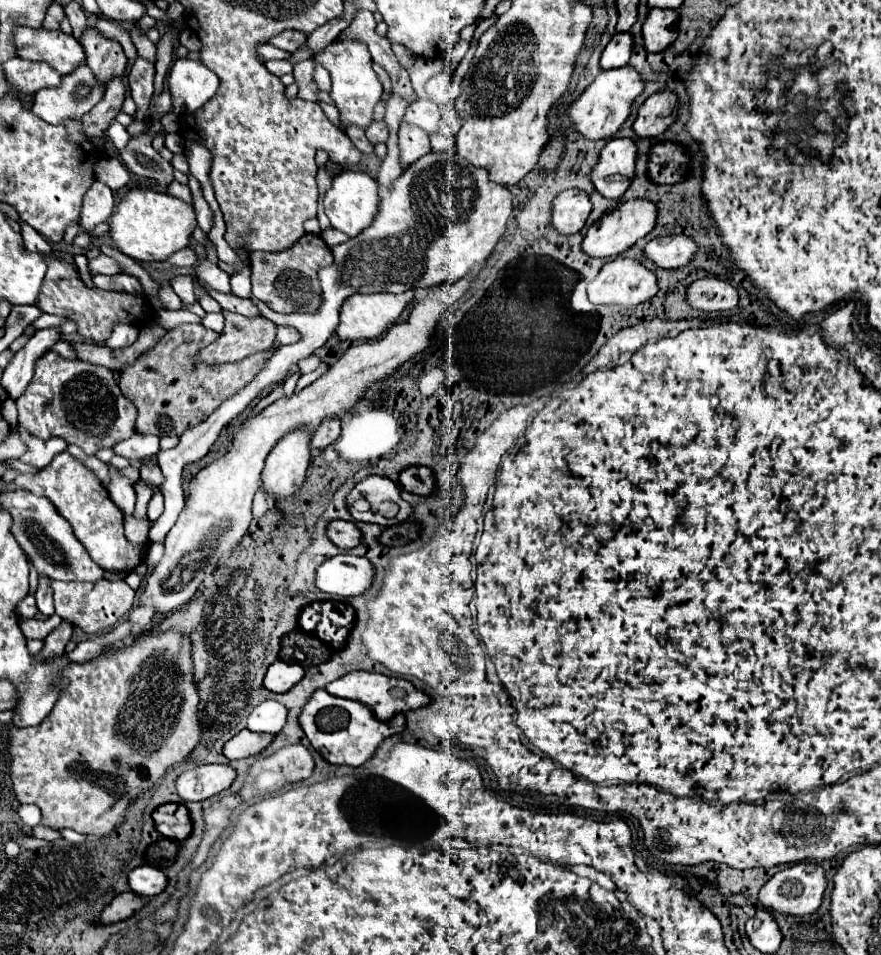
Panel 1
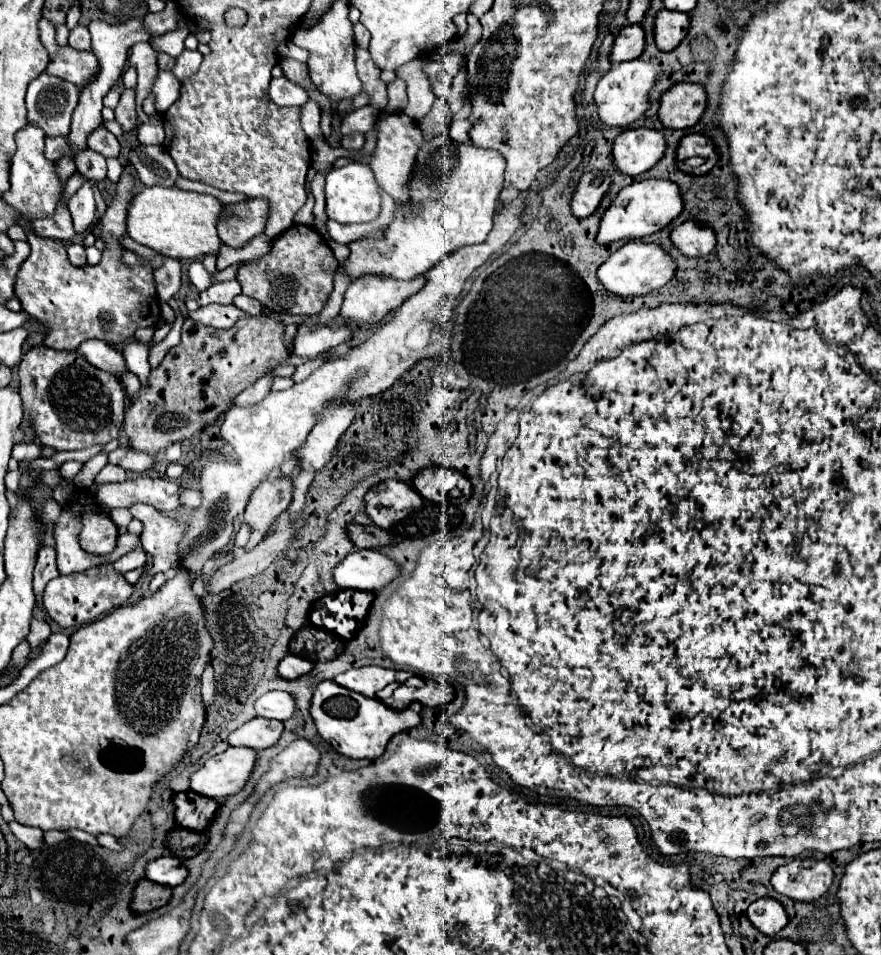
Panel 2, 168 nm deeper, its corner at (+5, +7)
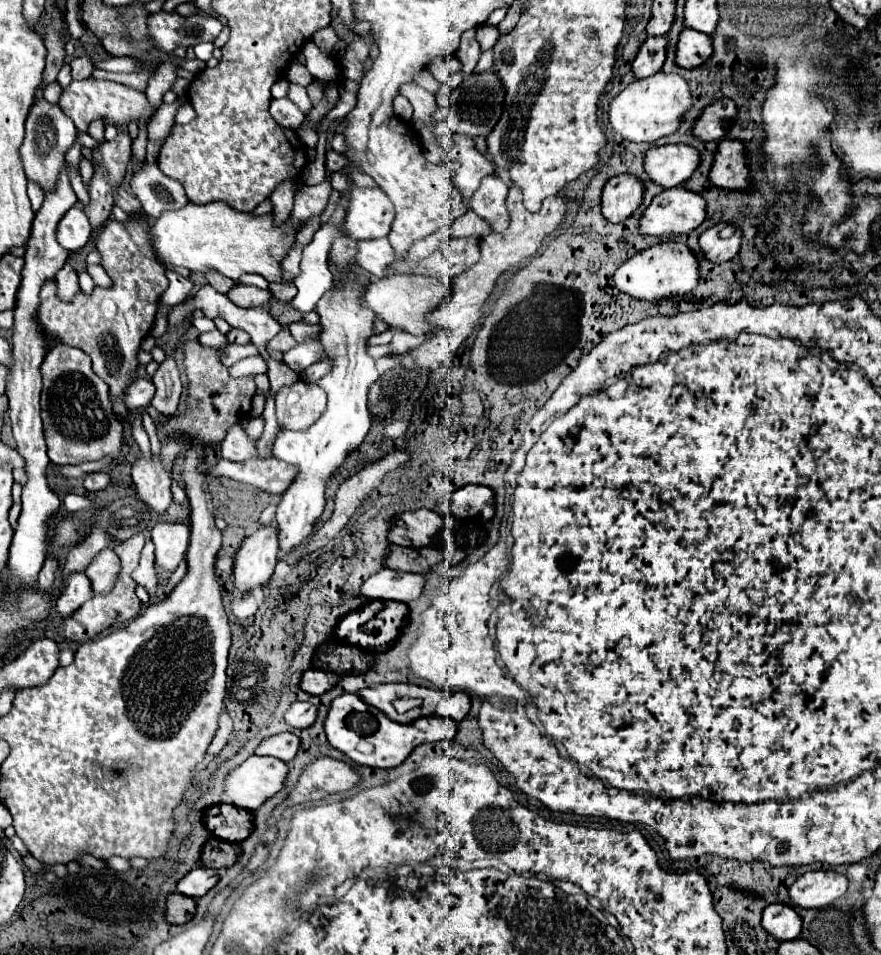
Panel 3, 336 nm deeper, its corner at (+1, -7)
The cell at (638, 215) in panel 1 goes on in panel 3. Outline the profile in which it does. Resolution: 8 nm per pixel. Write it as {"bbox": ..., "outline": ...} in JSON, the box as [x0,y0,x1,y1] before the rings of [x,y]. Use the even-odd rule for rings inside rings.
{"bbox":[639,186,705,238],"outline":[[[677,186],[677,188],[663,190],[659,196],[655,196],[651,200],[647,210],[639,218],[639,234],[653,236],[653,238],[669,238],[673,234],[689,234],[703,220],[705,220],[705,200],[699,194],[689,192],[683,186]]]}

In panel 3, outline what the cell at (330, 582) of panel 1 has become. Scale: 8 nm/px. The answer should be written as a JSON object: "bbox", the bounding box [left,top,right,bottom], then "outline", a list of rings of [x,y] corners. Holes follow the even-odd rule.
{"bbox":[359,568,425,602],"outline":[[[391,568],[379,570],[379,574],[369,576],[359,592],[369,600],[397,600],[397,602],[411,602],[417,600],[425,584],[425,576],[413,572],[397,572]]]}

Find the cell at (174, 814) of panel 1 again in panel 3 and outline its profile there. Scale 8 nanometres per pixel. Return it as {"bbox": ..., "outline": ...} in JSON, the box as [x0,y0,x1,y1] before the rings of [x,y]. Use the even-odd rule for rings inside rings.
{"bbox":[201,804,253,844],"outline":[[[229,804],[205,808],[201,820],[211,834],[233,844],[245,840],[253,830],[253,814]]]}

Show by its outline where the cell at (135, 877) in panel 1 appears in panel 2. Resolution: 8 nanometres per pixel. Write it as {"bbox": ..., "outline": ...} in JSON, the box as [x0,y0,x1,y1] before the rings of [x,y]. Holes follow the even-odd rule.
{"bbox":[147,856,189,888],"outline":[[[167,856],[167,858],[159,858],[147,864],[147,878],[163,886],[173,888],[177,884],[183,884],[187,876],[189,876],[189,868],[181,858]]]}

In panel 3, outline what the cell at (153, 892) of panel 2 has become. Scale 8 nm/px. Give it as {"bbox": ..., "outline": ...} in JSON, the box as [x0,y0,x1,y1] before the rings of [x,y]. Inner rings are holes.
{"bbox":[165,894,195,924],"outline":[[[169,894],[167,898],[167,910],[165,910],[165,920],[169,924],[185,924],[191,920],[195,914],[195,900],[187,898],[183,894]]]}

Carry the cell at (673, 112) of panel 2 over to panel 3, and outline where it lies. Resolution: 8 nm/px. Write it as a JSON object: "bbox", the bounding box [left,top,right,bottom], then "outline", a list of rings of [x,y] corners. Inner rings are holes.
{"bbox":[691,98,737,142],"outline":[[[721,98],[701,110],[701,116],[697,118],[697,122],[691,128],[691,134],[701,142],[719,140],[725,136],[727,128],[731,126],[735,112],[737,110],[735,110],[733,100]]]}

